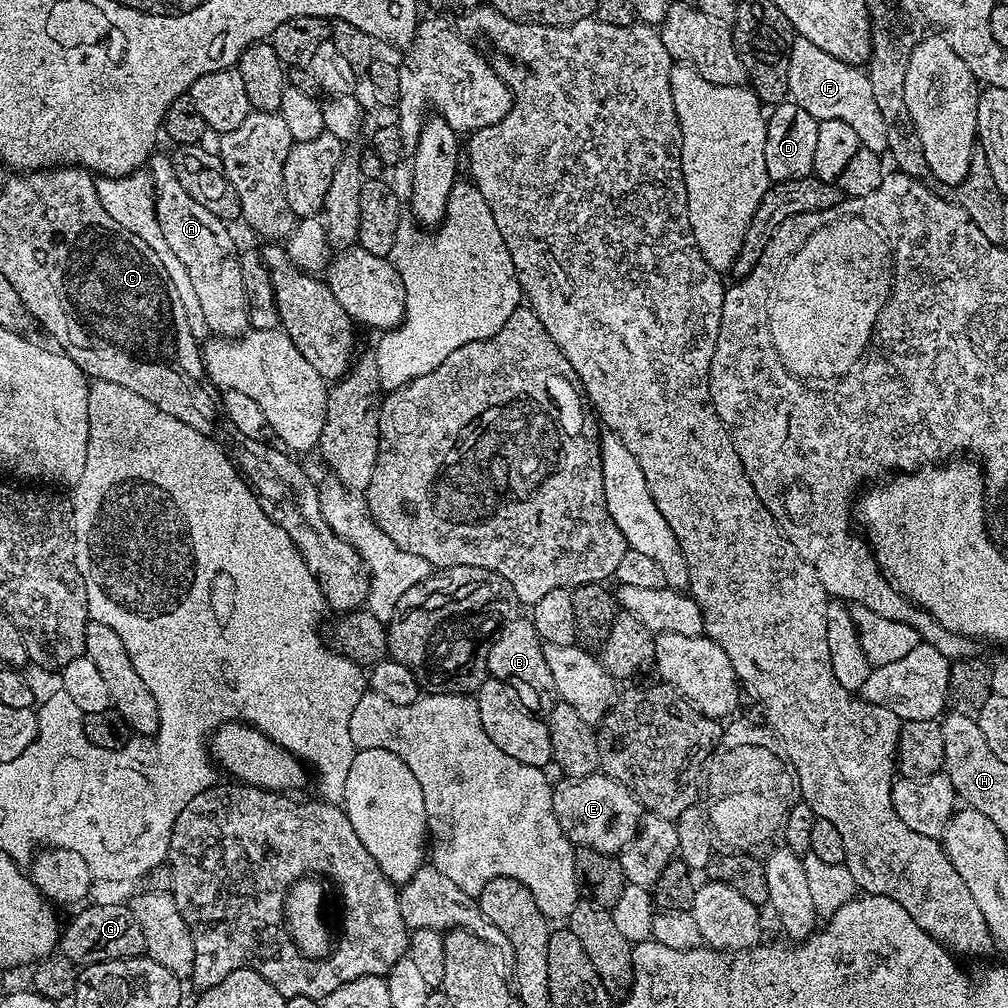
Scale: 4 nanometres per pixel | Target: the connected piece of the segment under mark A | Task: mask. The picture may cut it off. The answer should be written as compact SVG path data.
M153 155L150 160L150 175L152 177L152 187L156 194L156 217L158 226L162 226L162 238L170 245L170 250L178 254L178 259L182 261L182 266L186 266L186 271L190 273L190 283L198 297L198 302L202 306L202 318L206 322L209 333L217 336L235 338L244 335L249 331L248 327L248 299L246 298L246 286L242 286L242 266L240 265L240 252L236 248L236 240L232 237L232 232L225 221L219 220L202 202L194 202L186 190L182 190L182 182L174 174L171 155Z

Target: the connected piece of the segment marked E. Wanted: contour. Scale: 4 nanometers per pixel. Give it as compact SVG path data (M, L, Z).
M597 774L586 778L560 778L552 790L554 818L574 846L593 848L599 852L619 854L640 828L642 805L626 786L614 778Z

